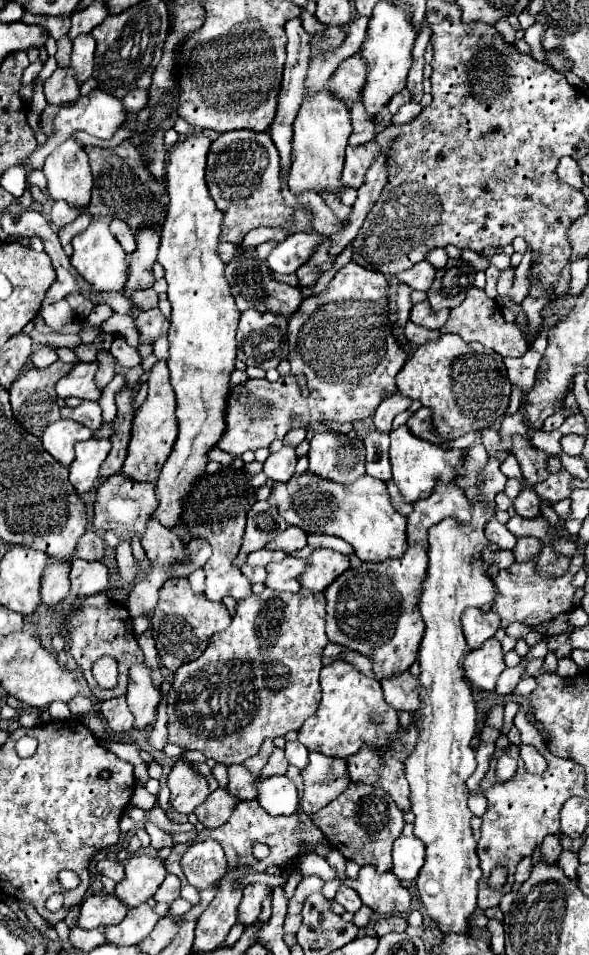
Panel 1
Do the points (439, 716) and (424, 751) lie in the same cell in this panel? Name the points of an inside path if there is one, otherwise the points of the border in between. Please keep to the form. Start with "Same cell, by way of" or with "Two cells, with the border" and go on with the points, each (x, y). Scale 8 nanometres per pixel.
Same cell, by way of (434, 735)

